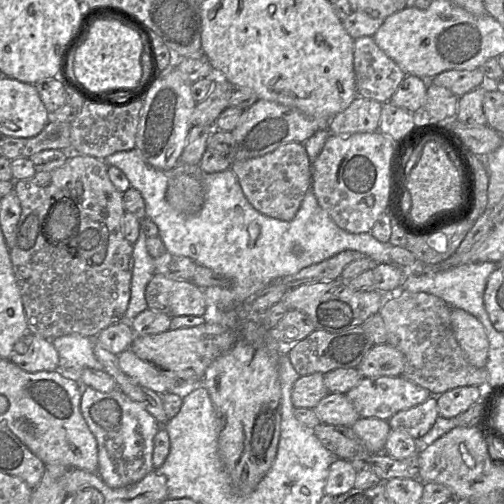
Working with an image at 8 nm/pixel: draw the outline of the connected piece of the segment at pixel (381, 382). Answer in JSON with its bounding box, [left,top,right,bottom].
[346,376,433,420]

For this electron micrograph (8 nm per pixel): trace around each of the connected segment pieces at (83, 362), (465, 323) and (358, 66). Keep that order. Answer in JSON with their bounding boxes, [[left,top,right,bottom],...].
[[51,334,103,381],[450,308,489,367],[354,36,406,104]]

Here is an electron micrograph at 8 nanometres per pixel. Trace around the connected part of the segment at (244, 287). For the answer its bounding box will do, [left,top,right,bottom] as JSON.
[103,148,392,320]

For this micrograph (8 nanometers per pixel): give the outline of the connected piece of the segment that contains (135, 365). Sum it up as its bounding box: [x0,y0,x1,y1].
[117,348,180,395]

